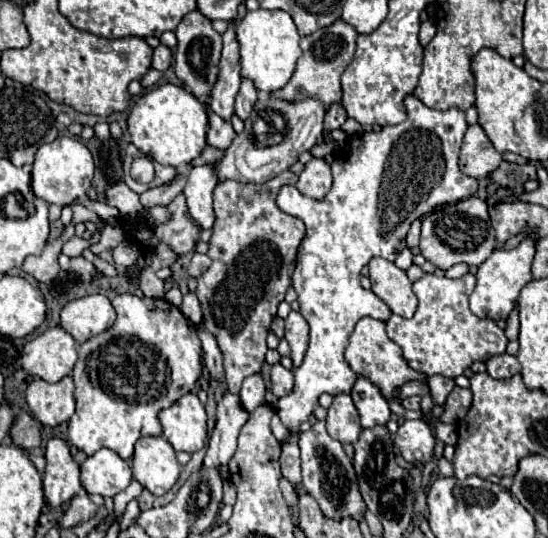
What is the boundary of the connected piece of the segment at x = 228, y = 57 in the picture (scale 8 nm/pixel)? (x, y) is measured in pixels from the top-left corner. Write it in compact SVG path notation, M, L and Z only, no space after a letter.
M236 23L228 25L228 31L222 35L224 47L222 47L222 57L220 57L220 75L218 81L210 93L210 107L216 111L222 119L232 117L234 113L234 97L236 91L240 89L240 47L236 41Z

